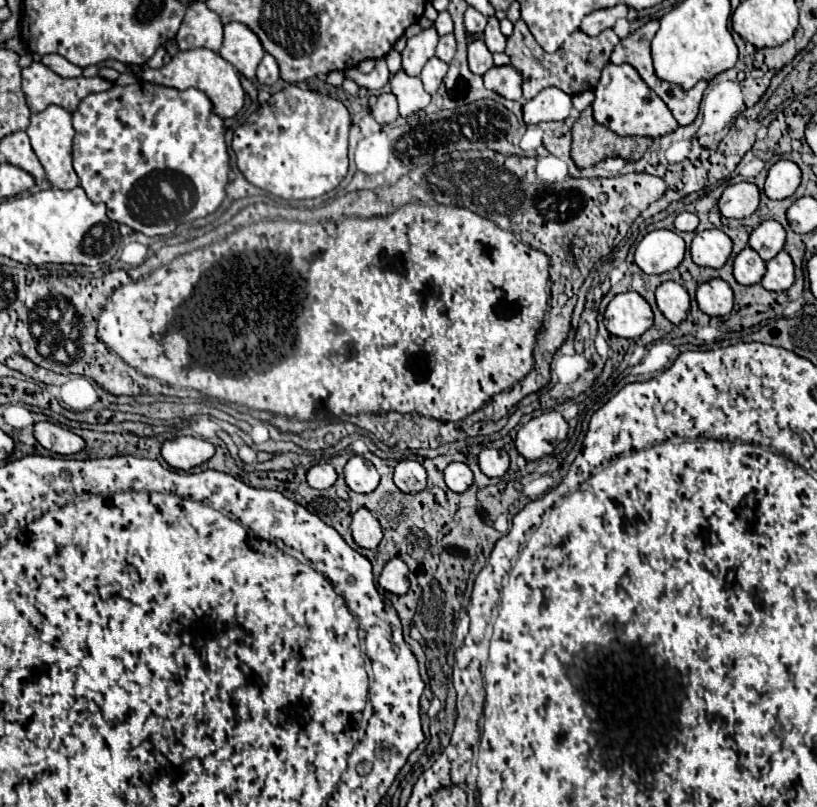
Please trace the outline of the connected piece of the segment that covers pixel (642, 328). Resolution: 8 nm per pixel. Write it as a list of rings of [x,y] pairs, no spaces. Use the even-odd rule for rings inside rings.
[[[638,292],[616,294],[604,312],[604,326],[620,338],[640,338],[652,326],[652,308]]]

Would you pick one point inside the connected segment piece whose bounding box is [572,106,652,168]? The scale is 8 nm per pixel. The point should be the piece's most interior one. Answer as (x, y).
(591, 142)

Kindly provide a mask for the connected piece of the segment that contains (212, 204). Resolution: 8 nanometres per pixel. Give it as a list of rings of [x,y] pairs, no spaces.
[[[136,82],[136,84],[128,84],[128,86],[114,84],[106,92],[86,96],[82,100],[82,104],[78,106],[78,110],[72,112],[72,118],[74,118],[74,130],[76,130],[72,156],[74,156],[74,170],[80,178],[80,186],[86,190],[86,194],[92,202],[104,202],[108,206],[108,216],[112,220],[116,220],[118,224],[126,224],[134,232],[142,232],[146,236],[166,236],[166,234],[172,234],[180,224],[214,214],[218,210],[218,206],[222,204],[222,200],[226,198],[226,184],[228,184],[228,174],[230,174],[230,154],[228,154],[228,146],[224,142],[224,122],[218,114],[214,114],[212,102],[200,90],[196,90],[196,88],[176,90],[176,88],[166,88],[166,86],[158,86],[158,84],[150,84],[150,82]]]

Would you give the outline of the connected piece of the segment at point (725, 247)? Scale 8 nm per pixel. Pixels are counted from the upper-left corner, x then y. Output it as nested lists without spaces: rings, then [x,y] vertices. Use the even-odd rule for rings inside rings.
[[[722,230],[698,232],[690,244],[690,254],[694,264],[720,268],[732,252],[732,240]]]

